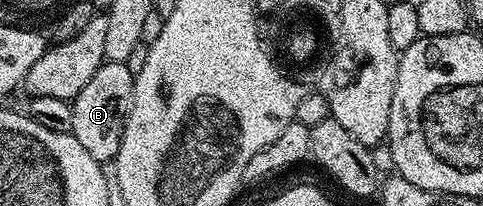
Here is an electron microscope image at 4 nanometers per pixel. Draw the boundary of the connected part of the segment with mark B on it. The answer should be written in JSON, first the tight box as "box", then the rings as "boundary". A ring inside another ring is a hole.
{"box":[72,60,134,163],"boundary":[[[105,60],[104,64],[94,71],[90,83],[78,91],[78,95],[72,100],[72,136],[90,151],[95,161],[108,163],[115,158],[120,140],[124,134],[124,119],[128,116],[128,107],[132,99],[132,82],[134,74],[130,67],[123,61]]]}

